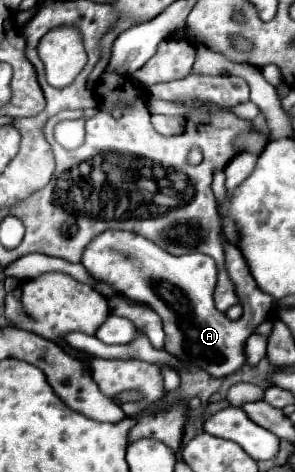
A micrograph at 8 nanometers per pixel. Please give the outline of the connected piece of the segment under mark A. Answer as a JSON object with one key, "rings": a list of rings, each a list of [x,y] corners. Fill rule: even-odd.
{"rings":[[[106,230],[90,242],[82,256],[82,264],[94,280],[108,284],[116,294],[148,304],[162,318],[162,324],[166,326],[164,348],[170,354],[176,354],[176,358],[206,370],[214,378],[224,378],[242,368],[246,360],[244,340],[260,322],[270,318],[276,308],[276,300],[256,286],[242,252],[232,250],[228,242],[224,242],[224,246],[226,268],[244,308],[242,318],[234,321],[215,308],[217,266],[212,258],[200,252],[172,256],[134,232]]]}

